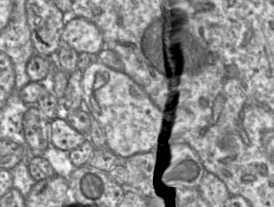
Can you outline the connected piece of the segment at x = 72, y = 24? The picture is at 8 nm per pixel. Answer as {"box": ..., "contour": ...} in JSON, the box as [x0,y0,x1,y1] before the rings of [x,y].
{"box":[61,17,104,55],"contour":[[[67,17],[61,32],[62,44],[67,44],[79,54],[97,55],[104,48],[99,29],[82,17]]]}

